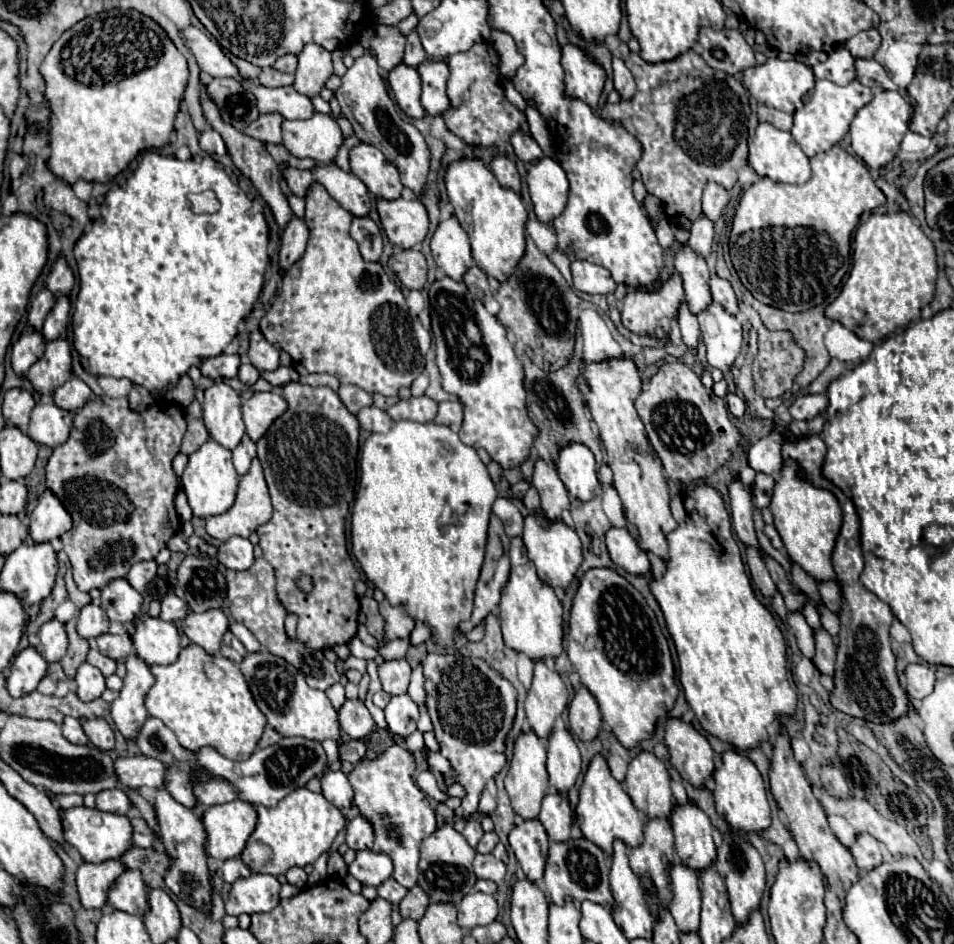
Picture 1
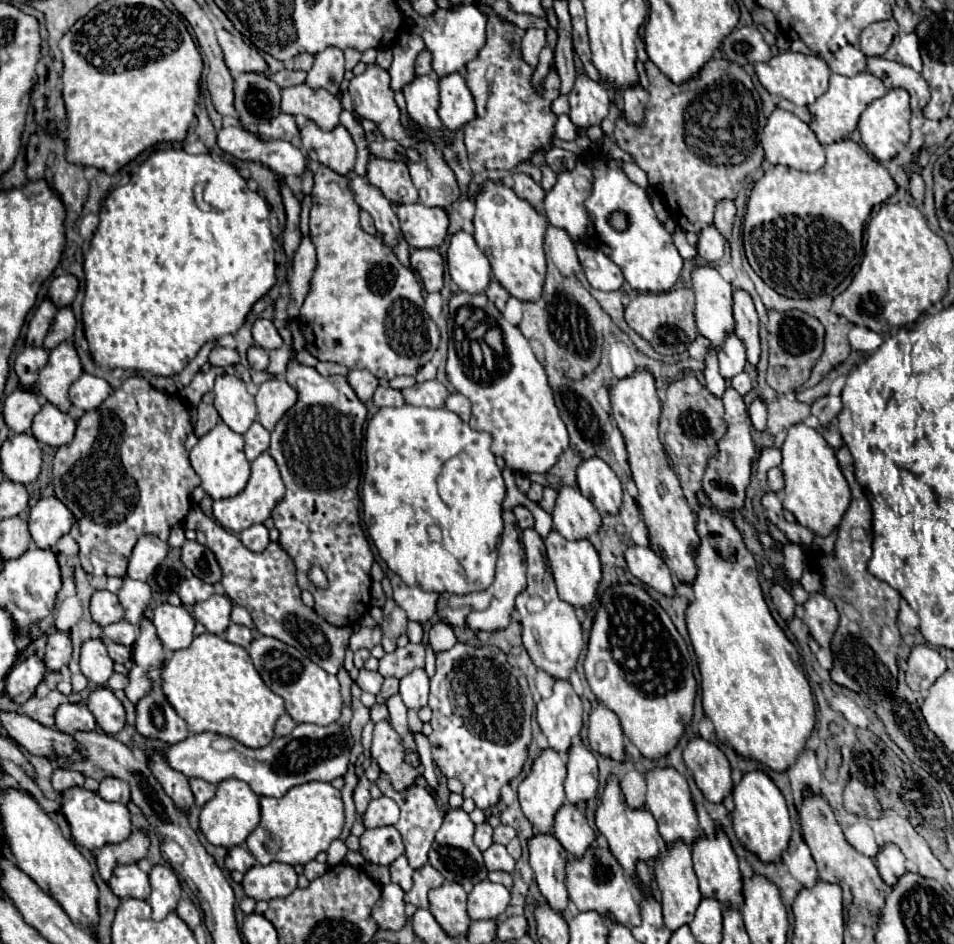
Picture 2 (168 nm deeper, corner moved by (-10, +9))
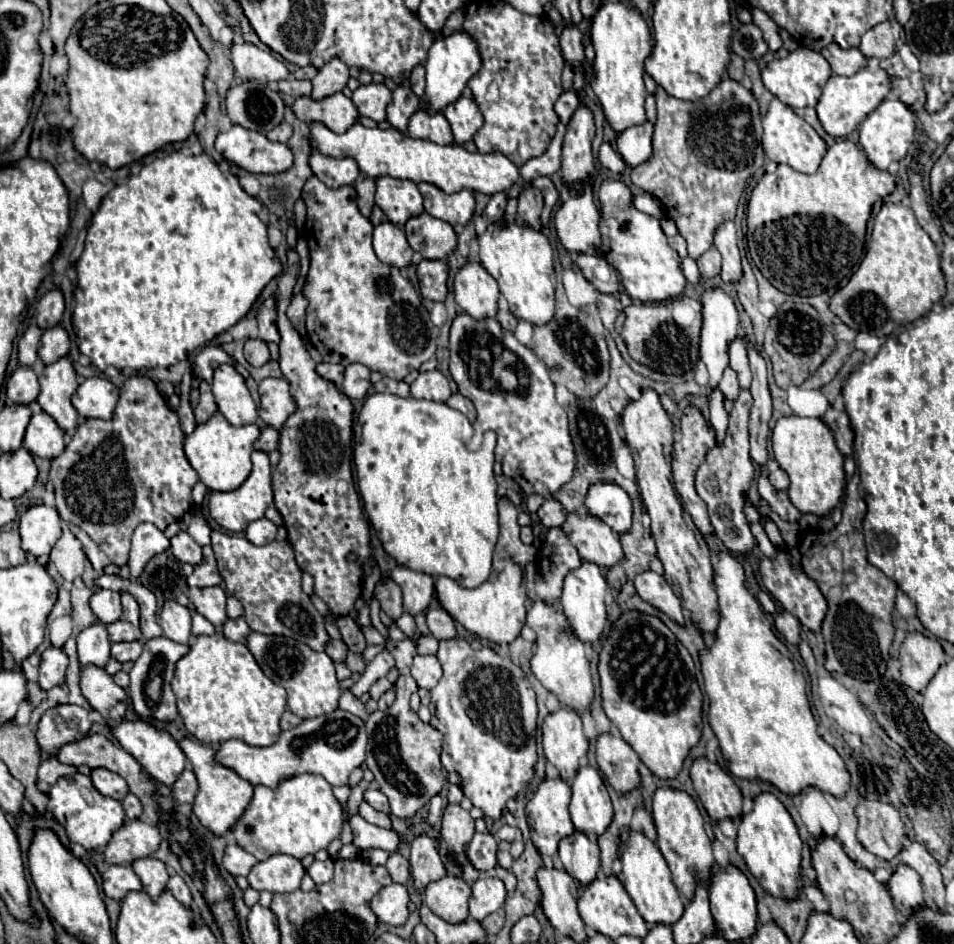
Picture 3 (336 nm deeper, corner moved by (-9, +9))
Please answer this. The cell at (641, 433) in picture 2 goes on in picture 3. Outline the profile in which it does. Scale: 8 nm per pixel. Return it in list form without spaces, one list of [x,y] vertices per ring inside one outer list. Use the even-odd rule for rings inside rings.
[[[643,391],[639,401],[633,401],[625,407],[623,415],[623,431],[625,441],[631,447],[635,467],[637,467],[637,485],[647,505],[647,513],[651,517],[651,531],[657,543],[657,557],[665,567],[665,579],[671,585],[675,595],[681,595],[683,609],[689,611],[693,623],[697,623],[699,631],[715,635],[719,613],[717,613],[717,593],[713,585],[713,567],[711,555],[705,539],[699,537],[689,513],[683,509],[679,495],[673,485],[671,473],[671,453],[673,453],[673,423],[665,413],[659,395],[655,391]]]

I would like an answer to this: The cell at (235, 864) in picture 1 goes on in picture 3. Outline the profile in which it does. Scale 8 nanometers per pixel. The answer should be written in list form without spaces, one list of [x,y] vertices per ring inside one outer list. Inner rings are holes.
[[[227,845],[225,847],[225,855],[223,855],[223,867],[233,875],[249,875],[249,871],[253,869],[253,865],[257,863],[257,859],[243,851],[239,845]]]

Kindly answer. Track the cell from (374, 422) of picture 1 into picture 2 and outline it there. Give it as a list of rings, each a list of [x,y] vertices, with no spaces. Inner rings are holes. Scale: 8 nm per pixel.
[[[384,387],[376,389],[372,401],[378,409],[382,409],[382,407],[402,407],[404,405],[402,393],[398,389],[384,389]]]

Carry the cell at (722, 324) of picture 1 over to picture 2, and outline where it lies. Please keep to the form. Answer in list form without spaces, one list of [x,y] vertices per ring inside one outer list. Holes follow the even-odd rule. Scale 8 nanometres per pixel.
[[[736,333],[726,335],[726,341],[718,353],[718,361],[720,361],[720,373],[724,379],[732,379],[736,373],[744,371],[746,345],[742,343],[742,339],[736,337]]]

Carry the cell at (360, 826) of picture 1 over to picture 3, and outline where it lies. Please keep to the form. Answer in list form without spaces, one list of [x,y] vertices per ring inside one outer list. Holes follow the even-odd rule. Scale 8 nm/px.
[[[367,789],[365,793],[363,793],[363,799],[373,807],[373,809],[377,809],[377,811],[383,811],[383,813],[391,813],[389,811],[389,801],[387,801],[387,797],[379,791],[379,789]]]

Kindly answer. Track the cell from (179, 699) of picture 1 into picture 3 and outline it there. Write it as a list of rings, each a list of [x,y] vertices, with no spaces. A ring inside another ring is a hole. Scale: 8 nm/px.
[[[221,633],[209,637],[201,635],[191,641],[191,651],[179,661],[171,687],[173,693],[177,695],[177,707],[187,731],[203,743],[217,745],[227,739],[241,739],[249,745],[265,747],[265,745],[273,745],[281,735],[279,719],[287,707],[285,689],[273,683],[269,677],[265,677],[265,673],[253,659],[251,651],[243,643],[227,641]]]

